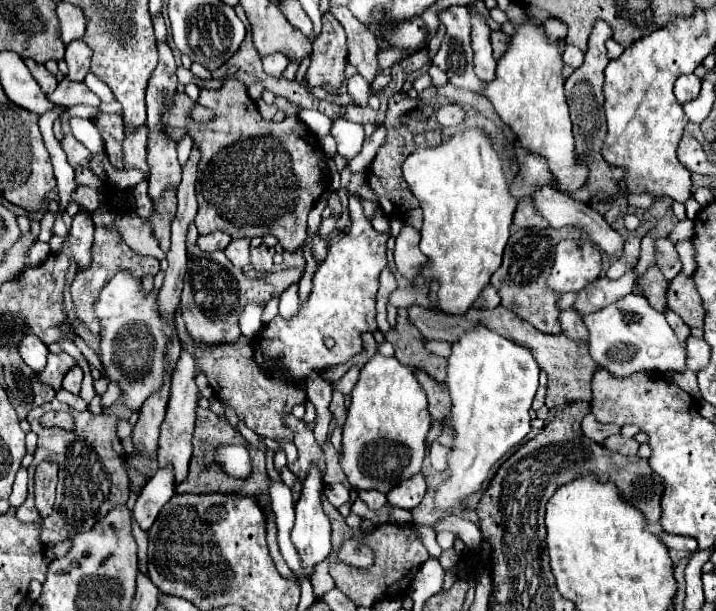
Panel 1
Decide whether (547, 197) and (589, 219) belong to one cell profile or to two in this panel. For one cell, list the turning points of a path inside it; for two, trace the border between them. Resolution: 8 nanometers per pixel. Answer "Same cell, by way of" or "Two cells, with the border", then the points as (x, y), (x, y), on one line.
Same cell, by way of (567, 211)

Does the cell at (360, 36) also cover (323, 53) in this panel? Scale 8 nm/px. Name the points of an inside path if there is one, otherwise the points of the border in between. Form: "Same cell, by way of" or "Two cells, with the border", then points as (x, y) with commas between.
Two cells, with the border (329, 12), (346, 32), (347, 58), (349, 62)

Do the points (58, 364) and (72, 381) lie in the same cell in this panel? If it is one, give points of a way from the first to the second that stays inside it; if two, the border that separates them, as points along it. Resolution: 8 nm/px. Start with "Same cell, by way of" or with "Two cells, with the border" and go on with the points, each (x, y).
Two cells, with the border (63, 388), (62, 383), (64, 377), (66, 376), (66, 373), (74, 365), (77, 364)

